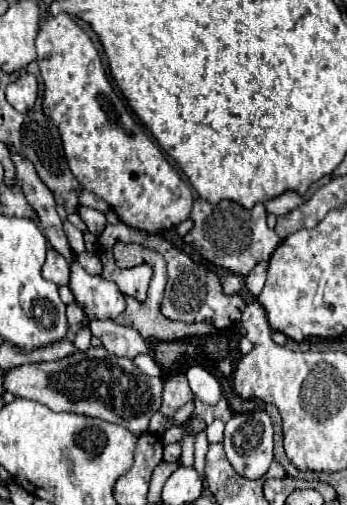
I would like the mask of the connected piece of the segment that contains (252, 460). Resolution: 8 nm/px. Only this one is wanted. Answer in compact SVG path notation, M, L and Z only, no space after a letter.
M246 412L246 414L234 414L228 422L226 422L226 432L224 432L224 452L230 460L230 464L234 466L234 470L240 476L246 478L262 478L274 456L272 456L272 422L270 416L266 412Z

